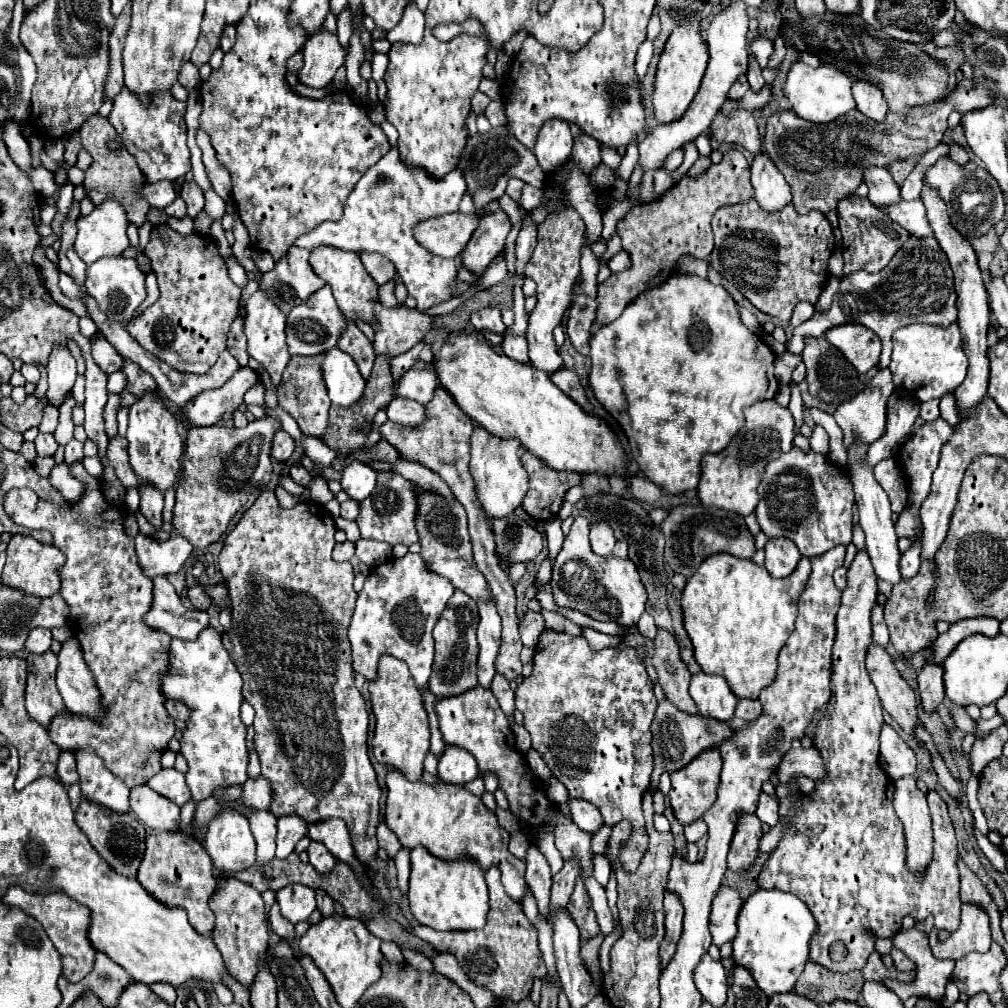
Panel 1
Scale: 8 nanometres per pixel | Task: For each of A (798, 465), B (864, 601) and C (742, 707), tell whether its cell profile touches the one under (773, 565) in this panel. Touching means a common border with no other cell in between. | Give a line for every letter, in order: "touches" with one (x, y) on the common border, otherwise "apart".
A: touches (790, 540)
B: apart
C: apart

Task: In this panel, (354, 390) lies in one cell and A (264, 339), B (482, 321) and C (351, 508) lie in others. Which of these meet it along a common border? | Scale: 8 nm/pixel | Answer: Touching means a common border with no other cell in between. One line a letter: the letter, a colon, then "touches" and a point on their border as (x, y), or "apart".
A: apart
B: apart
C: apart

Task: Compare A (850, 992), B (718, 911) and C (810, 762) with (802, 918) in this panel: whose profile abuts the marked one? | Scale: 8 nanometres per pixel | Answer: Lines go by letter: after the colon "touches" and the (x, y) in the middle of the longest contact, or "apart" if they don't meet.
A: touches (799, 975)
B: touches (736, 921)
C: apart

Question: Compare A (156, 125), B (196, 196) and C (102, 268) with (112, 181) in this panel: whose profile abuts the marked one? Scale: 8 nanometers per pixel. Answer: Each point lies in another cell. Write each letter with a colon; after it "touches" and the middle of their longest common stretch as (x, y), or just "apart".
A: touches (127, 150)
B: apart
C: apart

